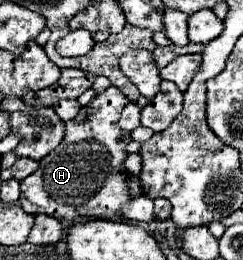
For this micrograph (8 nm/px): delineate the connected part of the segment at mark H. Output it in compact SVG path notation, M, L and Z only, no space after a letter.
M111 86L109 90L99 94L89 106L81 108L77 118L73 118L73 122L65 124L65 138L57 146L57 150L47 154L39 162L37 172L21 182L19 204L27 214L33 214L33 216L47 214L47 216L69 220L69 222L75 218L113 218L119 214L121 206L131 200L127 190L127 170L123 166L123 160L127 156L125 146L131 142L131 136L129 132L121 130L117 124L121 110L125 108L127 102L129 100L115 86Z

